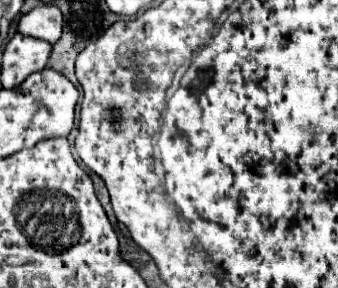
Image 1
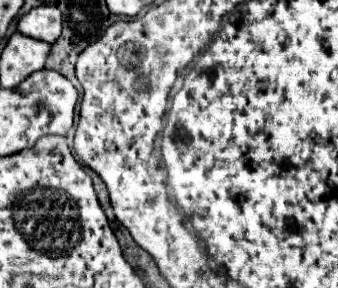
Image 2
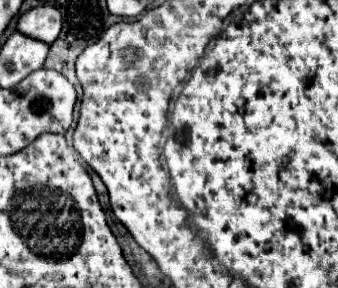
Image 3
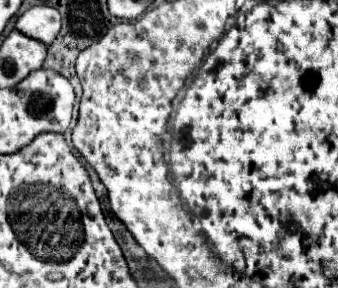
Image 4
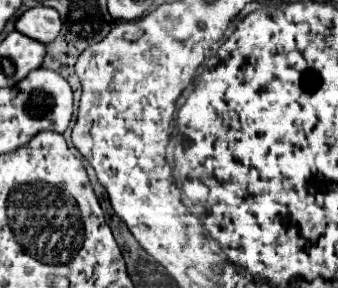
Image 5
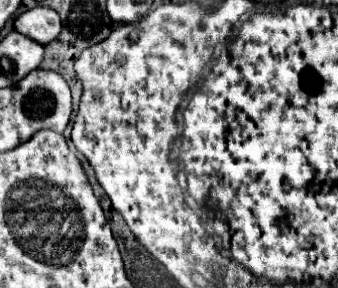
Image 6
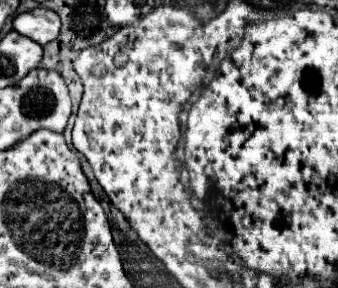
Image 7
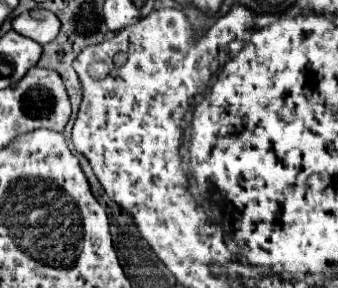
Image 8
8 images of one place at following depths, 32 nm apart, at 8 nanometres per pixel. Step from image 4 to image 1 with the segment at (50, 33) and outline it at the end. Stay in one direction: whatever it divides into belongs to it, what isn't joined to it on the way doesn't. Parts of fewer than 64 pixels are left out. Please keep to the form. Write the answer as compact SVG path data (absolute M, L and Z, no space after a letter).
M42 4L20 18L18 32L56 44L62 34L62 12L52 4Z

